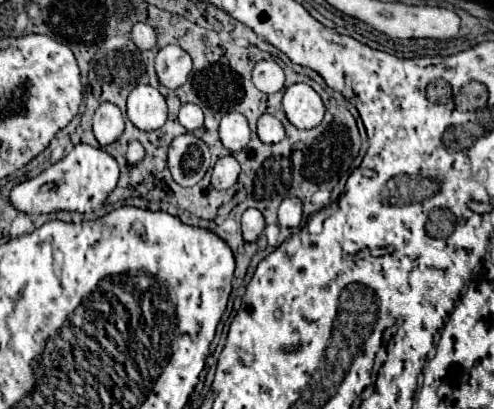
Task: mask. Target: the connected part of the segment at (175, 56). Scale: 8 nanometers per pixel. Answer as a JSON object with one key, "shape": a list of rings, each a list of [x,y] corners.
{"shape":[[[162,47],[156,55],[156,73],[160,79],[160,85],[168,89],[176,89],[182,83],[186,83],[186,77],[190,73],[192,59],[182,51],[182,47]]]}

